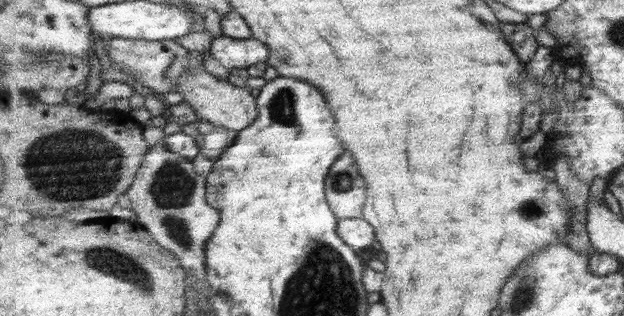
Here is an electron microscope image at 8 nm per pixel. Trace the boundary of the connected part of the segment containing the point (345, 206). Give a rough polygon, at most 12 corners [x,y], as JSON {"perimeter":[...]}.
{"perimeter":[[345,151],[325,188],[339,219],[361,218],[367,185]]}

